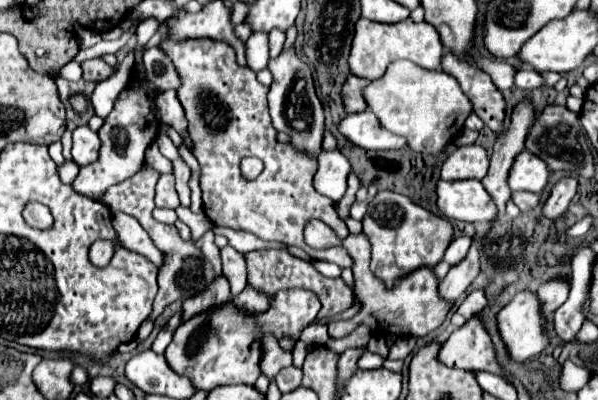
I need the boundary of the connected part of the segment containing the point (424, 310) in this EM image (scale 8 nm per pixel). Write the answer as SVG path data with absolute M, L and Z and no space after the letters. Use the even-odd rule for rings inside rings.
M363 232L361 234L349 234L345 240L341 240L341 246L355 260L355 264L353 264L355 294L359 296L363 308L351 320L331 322L329 324L329 336L331 338L343 338L343 336L347 336L361 322L365 322L371 328L373 334L381 334L381 336L397 334L397 336L415 336L415 338L419 338L419 336L427 336L427 334L435 332L445 322L449 306L437 294L439 282L437 282L437 278L435 278L435 274L433 274L431 268L419 268L419 270L411 272L409 276L401 278L391 290L387 290L379 280L375 280L375 276L369 270L371 244L369 244L367 236L363 236Z

